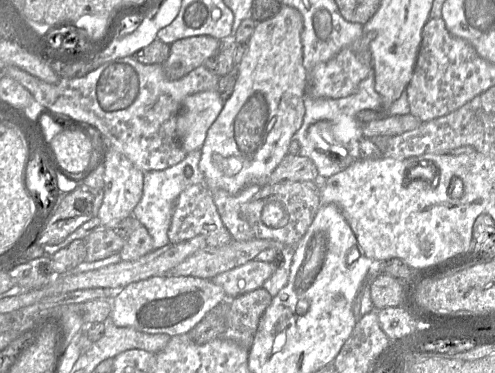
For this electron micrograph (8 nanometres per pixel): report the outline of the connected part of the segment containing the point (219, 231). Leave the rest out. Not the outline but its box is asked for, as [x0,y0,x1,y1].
[168,184,232,247]

